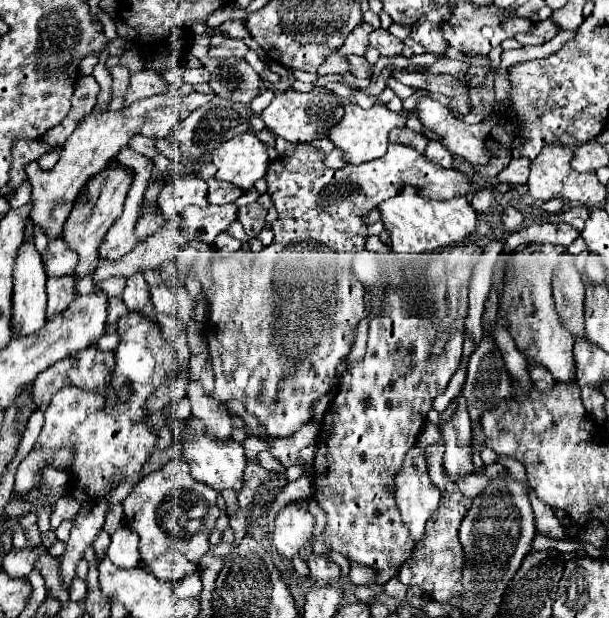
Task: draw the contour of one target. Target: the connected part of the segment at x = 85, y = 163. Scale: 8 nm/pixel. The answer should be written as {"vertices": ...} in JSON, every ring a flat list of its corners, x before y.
{"vertices":[[164,92,164,94,152,96,152,98,144,98,126,108,116,110,116,112,96,110,76,126,76,130,66,140,66,146,60,152,58,164,52,170,48,170,48,172,40,170,38,162,30,162,26,166,26,174,32,184,32,200,34,200,30,220,42,228,46,238,56,240,62,236,62,224,68,218,68,212,72,210,72,204,74,204,80,188,84,186,84,180,88,180,88,176,100,172,100,168,104,168,104,164,108,164,110,158,114,158,122,148,128,146,128,140,134,134,140,134,146,114,154,108,174,106,174,102,176,100,174,100,172,92]]}

